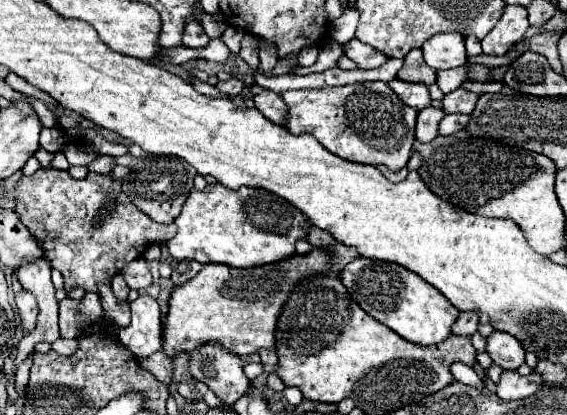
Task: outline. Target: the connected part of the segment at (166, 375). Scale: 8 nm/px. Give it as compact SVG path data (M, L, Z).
M161 350L149 357L144 361L138 359L138 365L146 371L150 371L158 381L162 381L164 385L168 385L172 381L172 361L168 361L168 357Z

